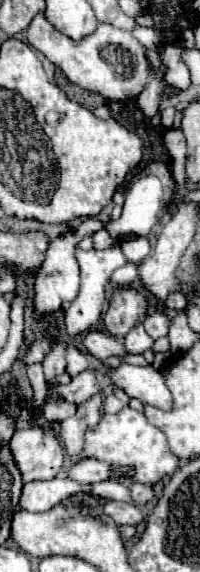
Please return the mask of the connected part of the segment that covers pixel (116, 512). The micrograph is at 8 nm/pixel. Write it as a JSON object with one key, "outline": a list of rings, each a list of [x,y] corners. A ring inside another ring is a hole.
{"outline":[[[107,501],[103,505],[103,513],[107,517],[113,517],[113,521],[117,521],[117,525],[139,525],[145,519],[143,511],[137,509],[133,503]]]}

